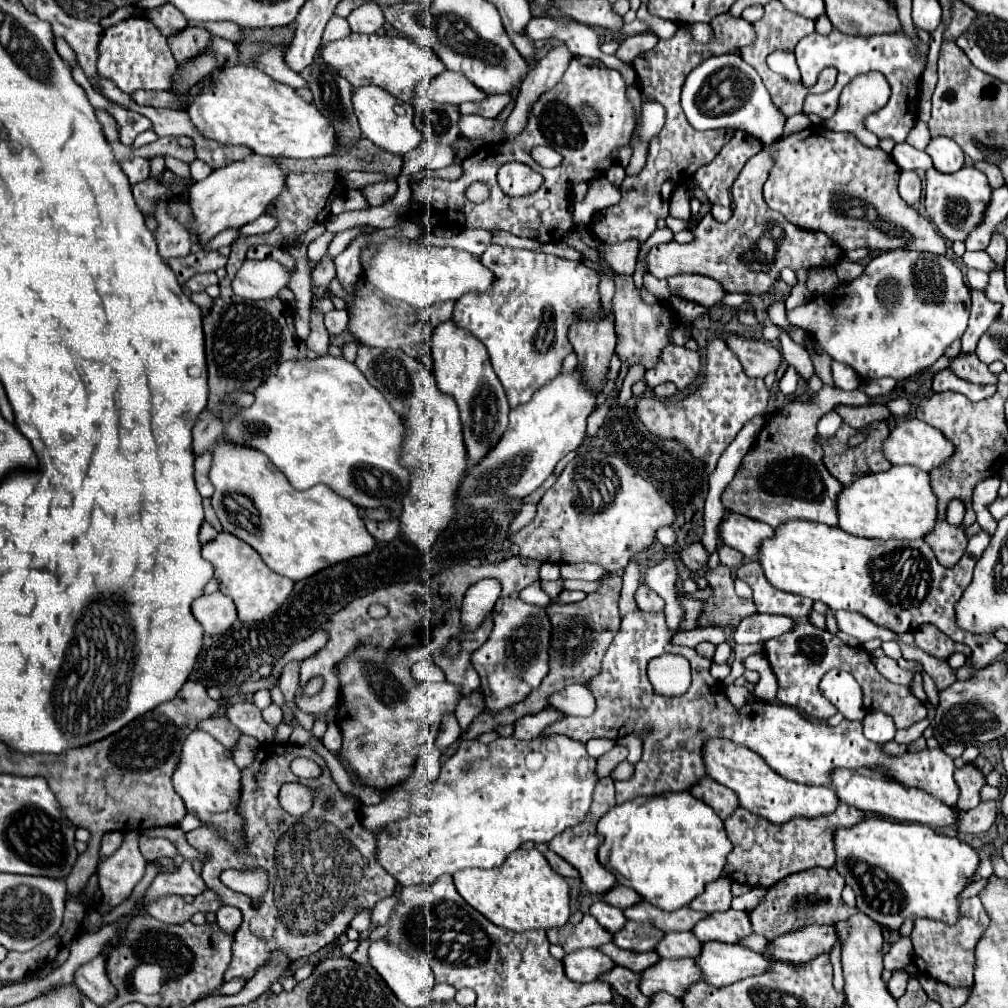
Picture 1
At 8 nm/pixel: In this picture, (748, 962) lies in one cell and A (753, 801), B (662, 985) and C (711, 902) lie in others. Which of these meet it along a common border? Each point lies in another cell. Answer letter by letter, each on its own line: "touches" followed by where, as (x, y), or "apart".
A: apart
B: touches (700, 969)
C: apart

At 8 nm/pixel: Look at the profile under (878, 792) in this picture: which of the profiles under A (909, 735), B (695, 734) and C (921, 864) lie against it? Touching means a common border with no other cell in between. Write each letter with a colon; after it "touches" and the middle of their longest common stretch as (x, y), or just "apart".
A: apart
B: touches (923, 791)
C: touches (902, 821)

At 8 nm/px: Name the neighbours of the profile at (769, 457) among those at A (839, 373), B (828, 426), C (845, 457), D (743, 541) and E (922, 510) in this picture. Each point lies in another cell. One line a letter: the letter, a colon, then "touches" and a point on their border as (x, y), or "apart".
A: touches (844, 389)
B: touches (821, 417)
C: touches (823, 462)
D: touches (753, 519)
E: touches (836, 505)

